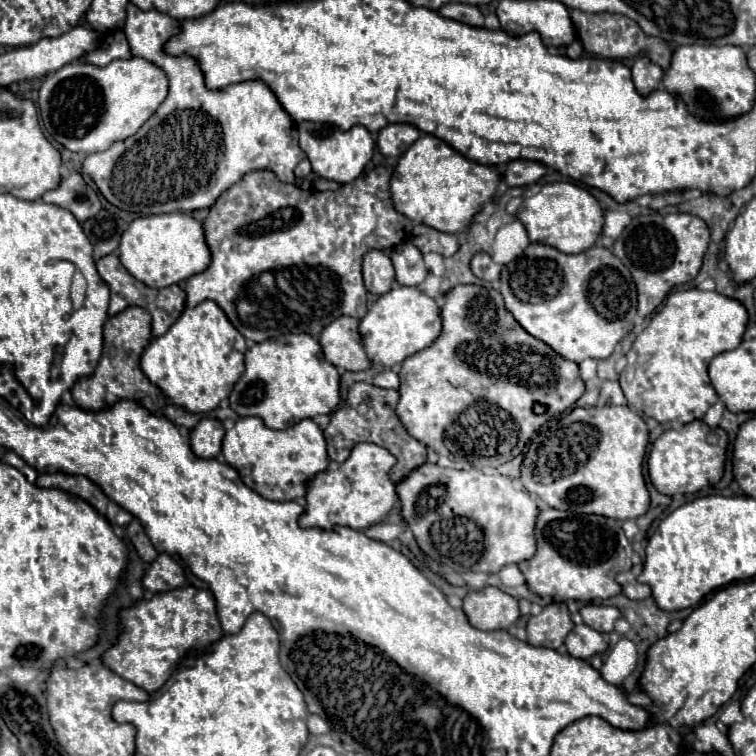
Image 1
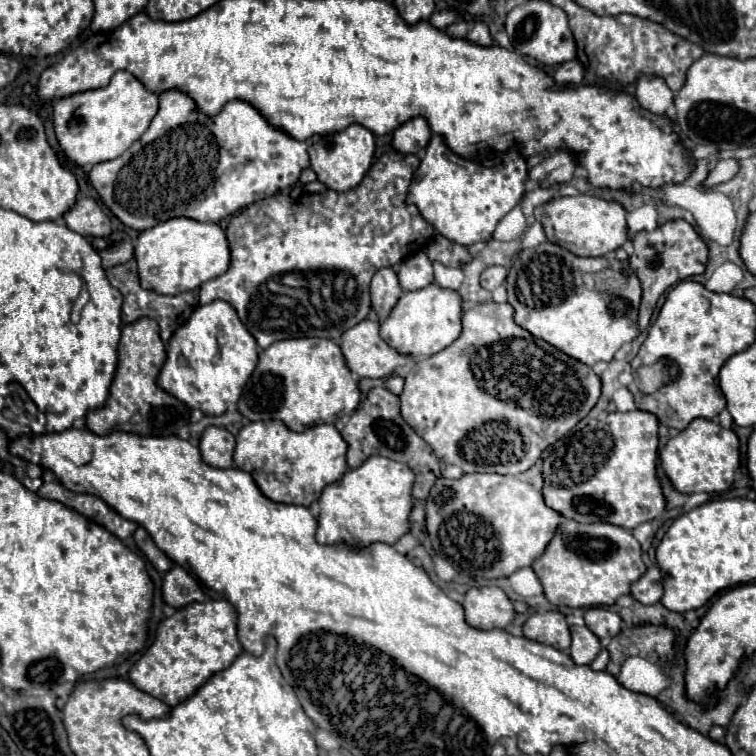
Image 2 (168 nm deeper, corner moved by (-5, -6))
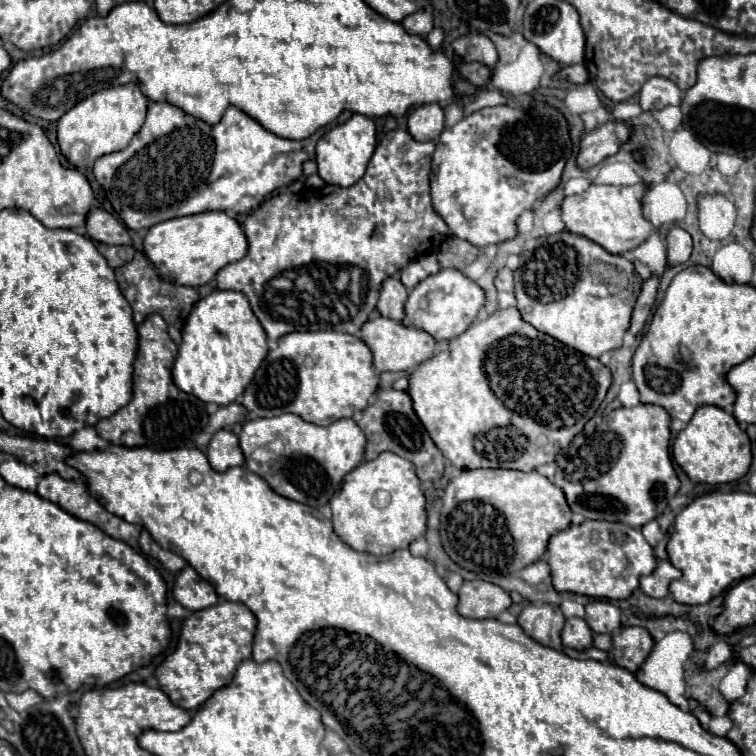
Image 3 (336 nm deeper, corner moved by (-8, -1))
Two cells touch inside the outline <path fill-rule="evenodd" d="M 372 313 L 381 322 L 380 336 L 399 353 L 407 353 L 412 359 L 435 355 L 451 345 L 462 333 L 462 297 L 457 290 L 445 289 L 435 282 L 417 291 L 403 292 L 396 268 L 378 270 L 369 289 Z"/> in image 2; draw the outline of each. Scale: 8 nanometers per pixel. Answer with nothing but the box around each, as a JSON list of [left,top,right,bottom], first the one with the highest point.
[[369,267,403,322],[380,282,462,359]]

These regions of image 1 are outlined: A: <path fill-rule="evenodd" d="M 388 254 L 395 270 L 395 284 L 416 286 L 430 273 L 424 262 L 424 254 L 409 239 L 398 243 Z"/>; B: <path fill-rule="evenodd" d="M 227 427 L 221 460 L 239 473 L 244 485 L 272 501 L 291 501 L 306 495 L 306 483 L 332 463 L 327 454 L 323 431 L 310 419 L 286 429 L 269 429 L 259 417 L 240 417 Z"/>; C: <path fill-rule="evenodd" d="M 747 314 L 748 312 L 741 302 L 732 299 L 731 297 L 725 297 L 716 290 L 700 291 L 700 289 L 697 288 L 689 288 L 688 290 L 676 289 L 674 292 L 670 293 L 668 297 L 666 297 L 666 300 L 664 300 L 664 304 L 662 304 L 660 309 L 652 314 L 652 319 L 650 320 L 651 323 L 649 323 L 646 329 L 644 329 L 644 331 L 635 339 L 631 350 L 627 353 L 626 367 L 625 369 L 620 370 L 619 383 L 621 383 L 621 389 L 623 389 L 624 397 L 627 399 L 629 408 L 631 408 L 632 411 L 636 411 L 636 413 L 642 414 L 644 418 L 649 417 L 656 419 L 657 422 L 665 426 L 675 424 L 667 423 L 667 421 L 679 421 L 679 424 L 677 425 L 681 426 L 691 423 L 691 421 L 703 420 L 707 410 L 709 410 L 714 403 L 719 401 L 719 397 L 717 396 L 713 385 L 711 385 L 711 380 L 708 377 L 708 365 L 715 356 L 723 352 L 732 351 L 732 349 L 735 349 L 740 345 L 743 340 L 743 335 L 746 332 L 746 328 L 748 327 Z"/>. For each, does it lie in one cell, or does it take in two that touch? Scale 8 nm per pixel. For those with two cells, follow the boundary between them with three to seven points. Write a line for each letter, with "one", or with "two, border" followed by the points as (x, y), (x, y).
A: one
B: one
C: one

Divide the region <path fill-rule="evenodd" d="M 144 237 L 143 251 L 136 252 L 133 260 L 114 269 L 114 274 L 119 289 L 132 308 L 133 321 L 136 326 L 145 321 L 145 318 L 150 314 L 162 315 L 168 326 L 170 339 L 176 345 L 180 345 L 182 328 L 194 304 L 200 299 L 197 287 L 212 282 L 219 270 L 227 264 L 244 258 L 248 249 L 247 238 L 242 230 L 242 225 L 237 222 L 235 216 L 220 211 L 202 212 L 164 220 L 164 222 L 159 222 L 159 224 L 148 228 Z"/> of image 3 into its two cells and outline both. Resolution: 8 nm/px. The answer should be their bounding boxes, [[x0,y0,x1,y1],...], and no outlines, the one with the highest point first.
[[143,211,248,288],[114,251,200,345]]

